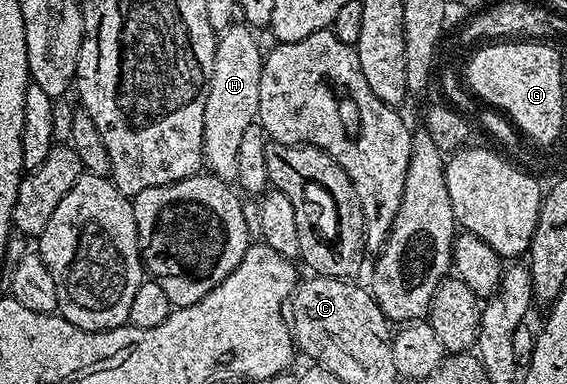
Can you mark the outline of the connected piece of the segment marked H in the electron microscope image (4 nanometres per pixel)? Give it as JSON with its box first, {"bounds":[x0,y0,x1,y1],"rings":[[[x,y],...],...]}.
{"bounds":[203,22,263,182],"rings":[[[241,22],[230,24],[226,32],[217,36],[207,106],[203,106],[203,164],[212,175],[226,182],[236,181],[239,141],[247,126],[257,120],[263,48],[253,36],[256,36],[254,29]]]}

